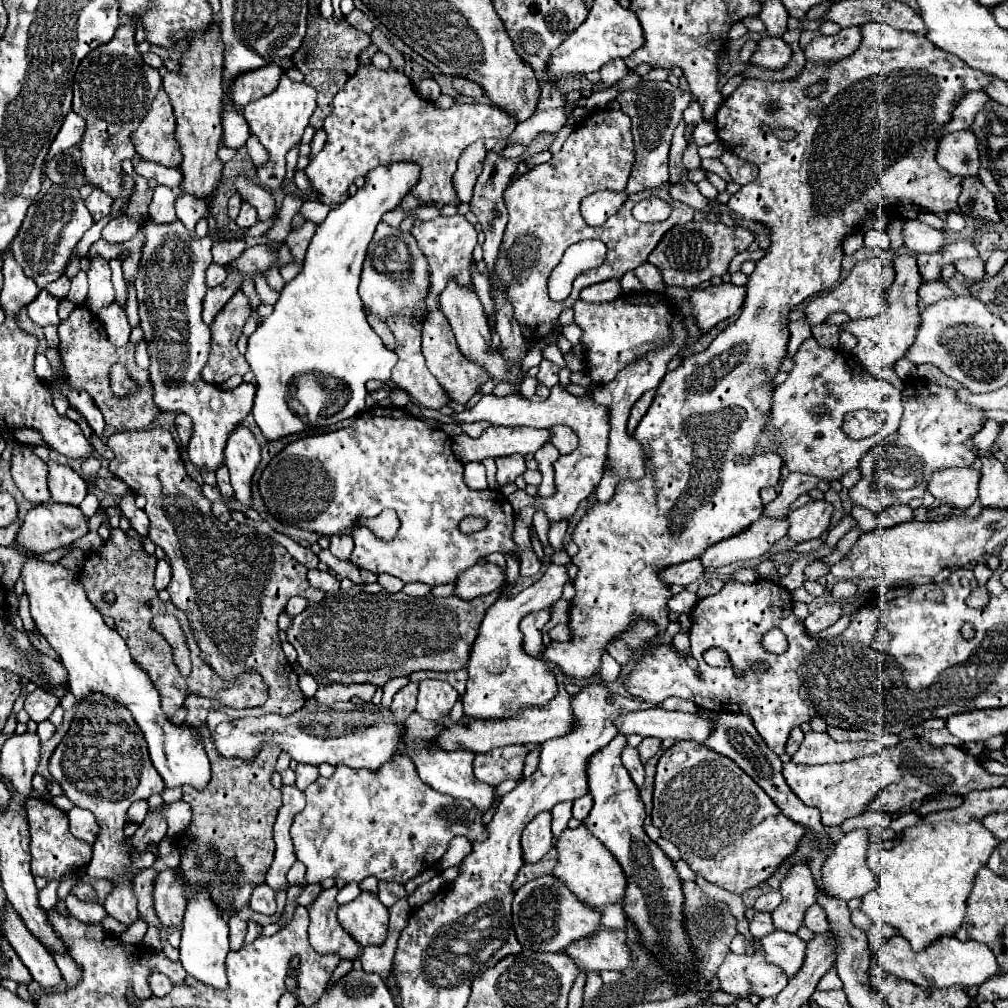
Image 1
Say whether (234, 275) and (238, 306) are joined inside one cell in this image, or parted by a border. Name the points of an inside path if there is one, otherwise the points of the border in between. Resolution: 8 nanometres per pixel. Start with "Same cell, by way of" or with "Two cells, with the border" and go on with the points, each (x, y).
Two cells, with the border (209, 326), (211, 326), (217, 313), (220, 313), (221, 309), (224, 309), (224, 306), (231, 300), (231, 297), (237, 291), (242, 290)

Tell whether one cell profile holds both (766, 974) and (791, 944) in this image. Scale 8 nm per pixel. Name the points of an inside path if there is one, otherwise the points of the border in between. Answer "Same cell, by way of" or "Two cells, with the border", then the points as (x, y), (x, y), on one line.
Two cells, with the border (758, 940), (758, 944), (760, 944), (762, 949), (762, 958), (765, 958), (767, 963), (781, 967), (787, 974), (787, 977), (790, 978)

